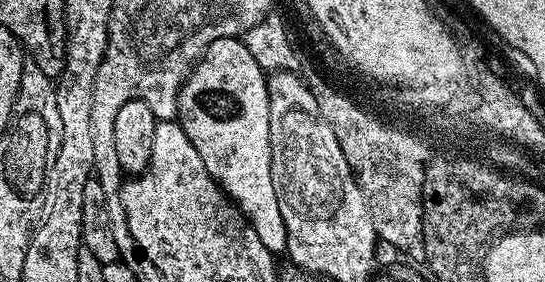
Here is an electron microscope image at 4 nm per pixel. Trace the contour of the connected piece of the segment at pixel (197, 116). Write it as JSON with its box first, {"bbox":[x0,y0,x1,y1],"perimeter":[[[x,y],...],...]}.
{"bbox":[176,37,287,256],"perimeter":[[[240,37],[220,38],[205,49],[203,57],[189,71],[189,77],[181,83],[181,95],[177,101],[176,121],[180,122],[187,140],[195,144],[195,152],[203,156],[207,172],[218,186],[229,195],[245,219],[255,228],[255,236],[275,256],[286,253],[287,228],[279,213],[279,200],[275,196],[275,184],[271,176],[271,140],[269,139],[269,93],[266,71],[256,63]]]}

